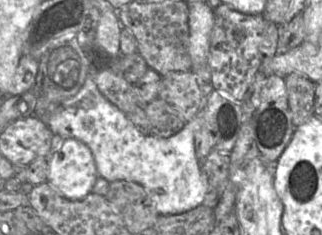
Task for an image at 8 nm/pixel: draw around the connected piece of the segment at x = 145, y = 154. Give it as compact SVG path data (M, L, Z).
M91 64L91 73L88 74L88 76L85 79L85 82L81 89L72 97L65 99L61 103L58 103L55 105L51 110L49 110L48 113L41 114L41 115L32 115L32 116L37 116L39 119L41 119L43 122L47 124L47 126L50 128L54 136L60 137L61 139L66 139L66 138L75 138L83 143L85 143L91 150L92 155L94 157L94 161L96 164L98 176L103 177L109 182L115 181L115 180L128 180L128 181L133 181L136 182L144 187L144 189L147 191L149 196L152 199L152 202L159 213L159 215L173 215L173 214L179 214L179 213L184 213L186 211L189 211L199 205L201 205L207 195L208 191L208 185L207 182L204 182L202 180L202 174L201 174L201 161L196 155L195 151L195 145L194 145L194 134L197 129L199 129L201 126L203 126L203 121L204 121L204 114L205 110L207 108L207 105L204 106L203 110L201 112L197 112L195 117L189 121L186 122L184 127L176 134L163 138L163 137L156 137L153 135L149 134L143 134L141 133L129 120L126 115L126 113L122 112L120 109L118 109L114 104L112 104L104 95L99 91L93 76L92 76L92 64Z

